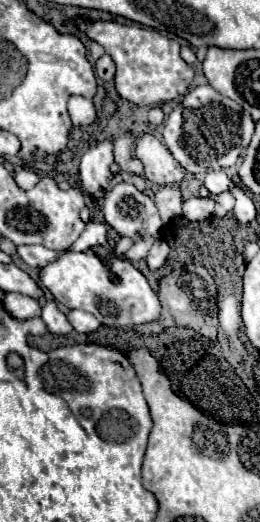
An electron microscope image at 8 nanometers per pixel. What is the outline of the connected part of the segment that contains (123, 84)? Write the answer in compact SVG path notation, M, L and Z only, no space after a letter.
M78 18L74 24L94 42L98 42L116 62L116 92L134 106L158 106L184 96L192 84L194 70L180 58L180 44L152 28L126 26L104 20Z

